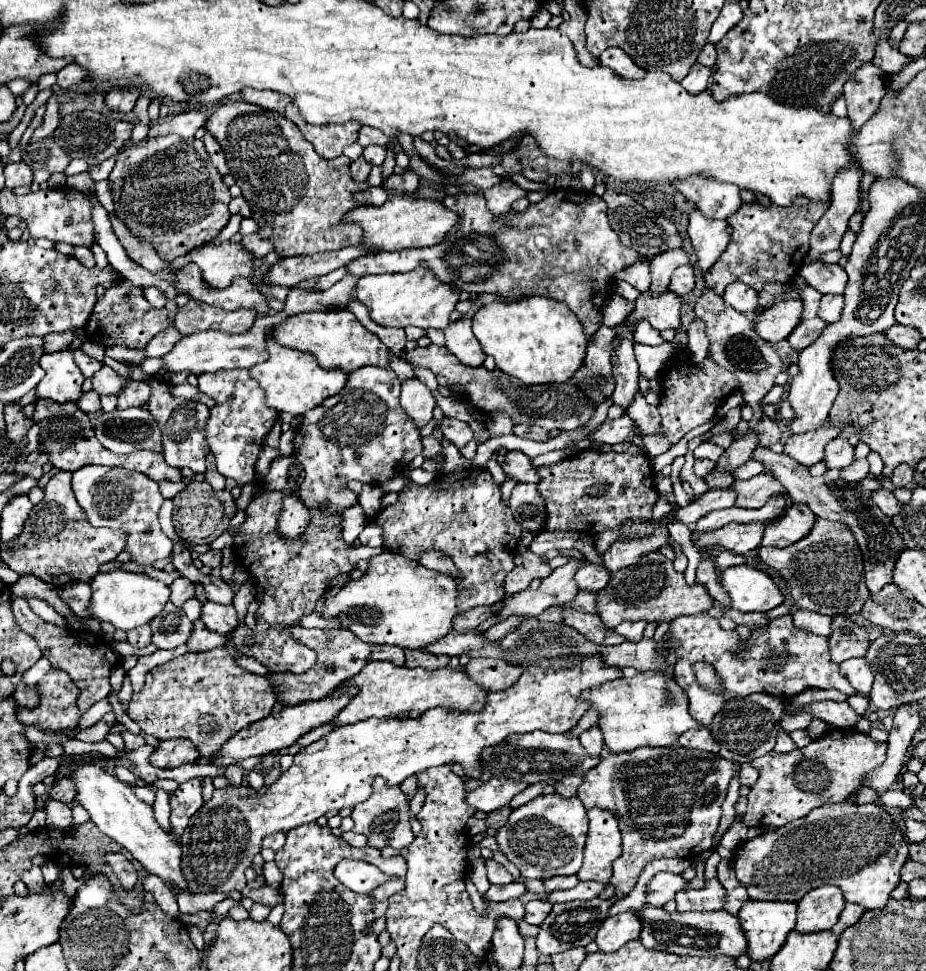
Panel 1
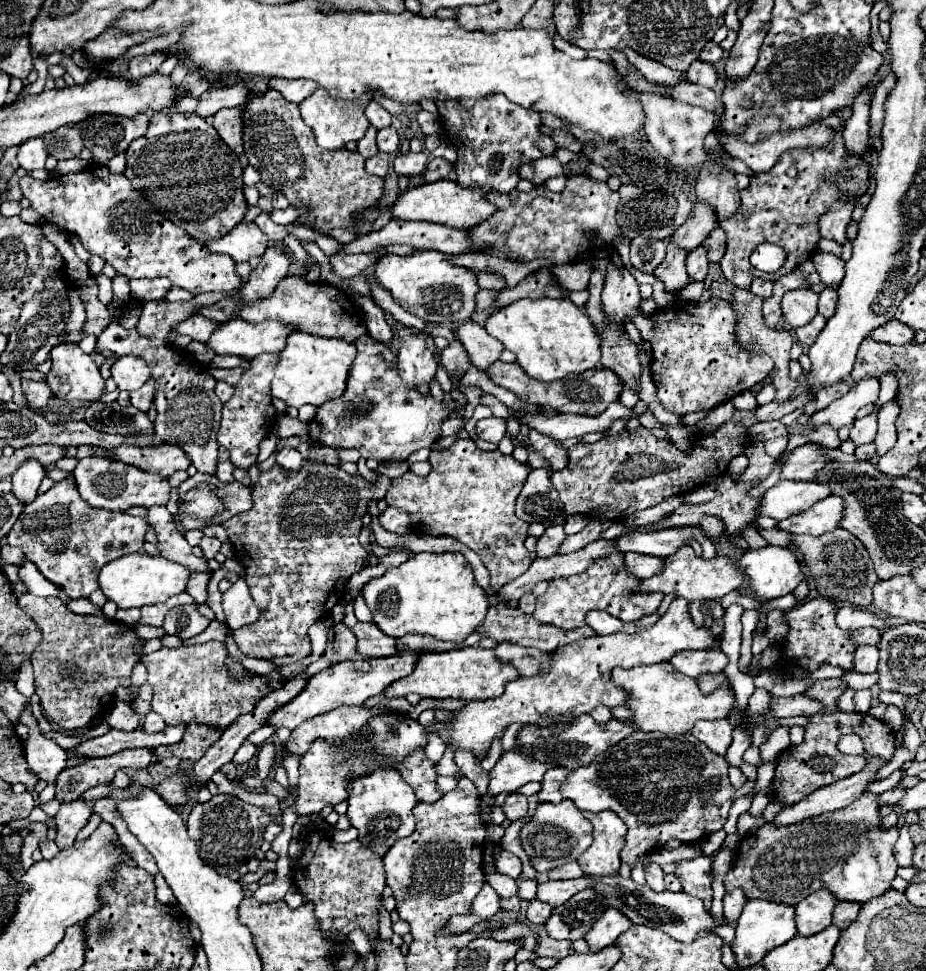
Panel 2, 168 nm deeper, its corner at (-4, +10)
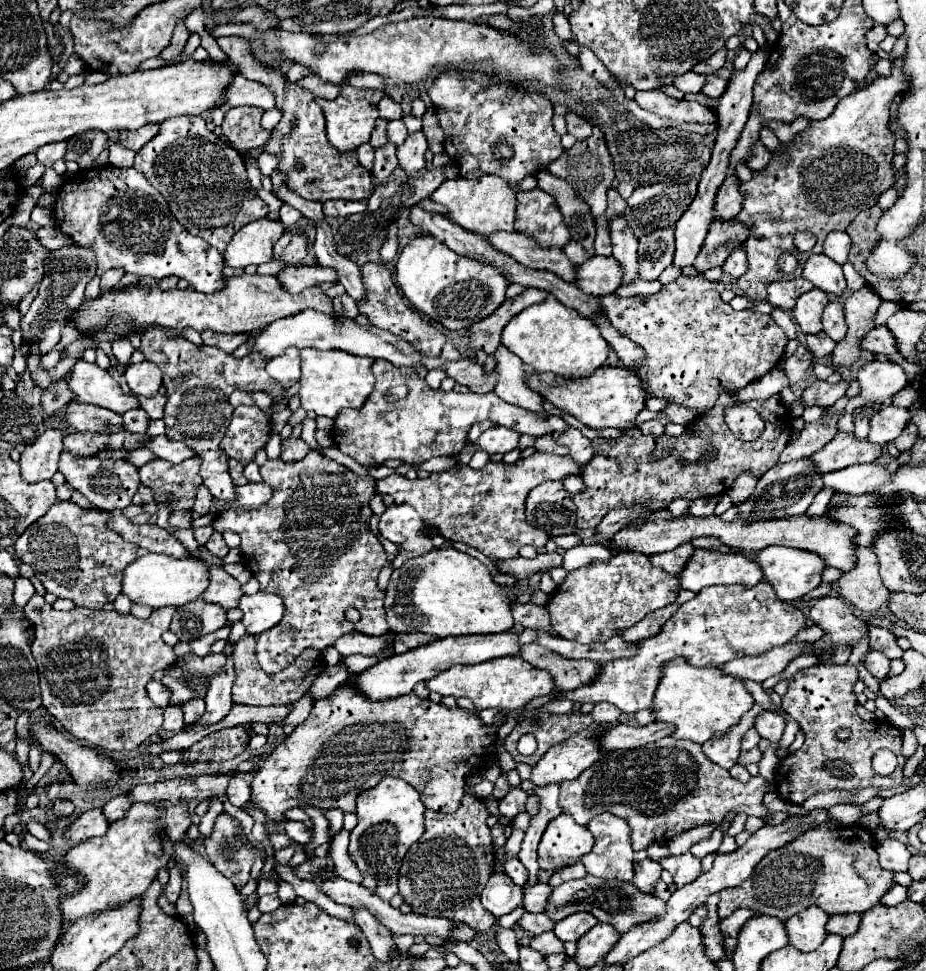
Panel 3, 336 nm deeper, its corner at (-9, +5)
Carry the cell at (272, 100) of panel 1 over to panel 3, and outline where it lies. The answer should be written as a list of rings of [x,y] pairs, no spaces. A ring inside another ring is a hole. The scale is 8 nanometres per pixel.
[[[313,74],[301,78],[299,80],[299,86],[311,90],[317,98],[329,98],[329,100],[337,98],[339,92],[341,92],[341,86],[339,84],[329,84],[329,82],[325,82],[325,80],[321,80],[319,76],[313,76]]]

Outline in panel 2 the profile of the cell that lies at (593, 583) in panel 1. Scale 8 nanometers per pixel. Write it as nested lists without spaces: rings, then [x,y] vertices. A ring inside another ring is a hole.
[[[628,551],[628,553],[624,553],[624,569],[632,577],[646,579],[646,577],[652,577],[658,571],[662,571],[662,561],[660,561],[660,557],[650,557],[650,555]]]

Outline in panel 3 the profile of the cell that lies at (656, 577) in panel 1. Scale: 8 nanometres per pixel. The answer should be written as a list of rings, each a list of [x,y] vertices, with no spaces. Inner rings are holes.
[[[695,550],[693,558],[679,574],[681,588],[699,592],[713,584],[755,586],[763,580],[761,566],[743,552],[723,554],[719,550]]]

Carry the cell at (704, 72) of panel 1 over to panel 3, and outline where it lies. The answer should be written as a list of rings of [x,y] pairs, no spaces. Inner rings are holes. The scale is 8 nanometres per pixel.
[[[711,74],[711,76],[707,76],[707,82],[705,82],[705,86],[703,86],[701,92],[705,92],[705,96],[719,98],[719,96],[723,96],[725,86],[729,86],[729,78],[727,78],[727,76]]]

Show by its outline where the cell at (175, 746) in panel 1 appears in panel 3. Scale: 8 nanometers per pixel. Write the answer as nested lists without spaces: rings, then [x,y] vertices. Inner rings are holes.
[[[235,726],[209,734],[207,738],[185,750],[185,760],[191,762],[223,762],[239,756],[251,740],[249,726]]]

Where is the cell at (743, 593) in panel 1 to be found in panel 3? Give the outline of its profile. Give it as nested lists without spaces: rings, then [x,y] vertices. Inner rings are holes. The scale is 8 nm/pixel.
[[[773,546],[773,548],[765,548],[761,552],[757,552],[757,562],[763,568],[765,580],[773,586],[773,590],[777,592],[779,600],[799,600],[803,598],[807,592],[815,590],[821,584],[821,576],[823,570],[827,568],[825,560],[821,560],[821,556],[817,556],[815,552],[805,552],[805,550],[797,550],[797,548],[785,548],[785,546]]]

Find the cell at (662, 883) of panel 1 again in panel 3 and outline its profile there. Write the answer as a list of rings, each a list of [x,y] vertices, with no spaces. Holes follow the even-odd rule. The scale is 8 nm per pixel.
[[[647,858],[643,862],[639,862],[639,872],[637,872],[637,864],[635,864],[635,878],[633,878],[633,886],[637,886],[641,892],[651,892],[653,884],[659,880],[663,868],[659,862]]]

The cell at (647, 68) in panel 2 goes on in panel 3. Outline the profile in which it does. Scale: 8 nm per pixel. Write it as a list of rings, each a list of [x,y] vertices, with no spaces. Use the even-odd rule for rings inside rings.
[[[687,72],[673,80],[673,86],[677,86],[683,92],[699,92],[703,88],[703,84],[705,84],[705,76],[699,76],[695,72]]]

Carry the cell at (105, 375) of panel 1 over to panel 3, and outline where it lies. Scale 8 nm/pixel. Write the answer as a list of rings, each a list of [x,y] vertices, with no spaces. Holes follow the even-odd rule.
[[[141,362],[141,364],[129,364],[125,370],[127,384],[135,396],[155,396],[161,388],[161,370],[153,362]]]

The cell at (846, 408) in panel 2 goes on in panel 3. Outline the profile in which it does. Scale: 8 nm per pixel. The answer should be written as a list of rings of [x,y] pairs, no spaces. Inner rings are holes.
[[[879,360],[863,364],[857,380],[861,384],[861,396],[867,398],[871,404],[883,404],[909,382],[901,364]]]

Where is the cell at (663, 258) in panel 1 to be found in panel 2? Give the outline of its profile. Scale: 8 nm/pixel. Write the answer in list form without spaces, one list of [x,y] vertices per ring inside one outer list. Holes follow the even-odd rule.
[[[696,203],[688,223],[684,223],[684,227],[676,229],[670,243],[678,245],[678,247],[682,247],[686,251],[692,251],[708,237],[708,233],[716,225],[718,223],[716,223],[716,215],[712,213],[712,207],[706,207],[704,203]]]

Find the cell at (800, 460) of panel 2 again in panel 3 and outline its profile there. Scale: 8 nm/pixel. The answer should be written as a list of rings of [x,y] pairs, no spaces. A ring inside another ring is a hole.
[[[839,432],[825,448],[813,454],[813,460],[817,464],[817,470],[827,474],[855,464],[875,462],[877,458],[881,458],[881,454],[881,444],[869,444],[869,440],[859,440],[853,432]]]

